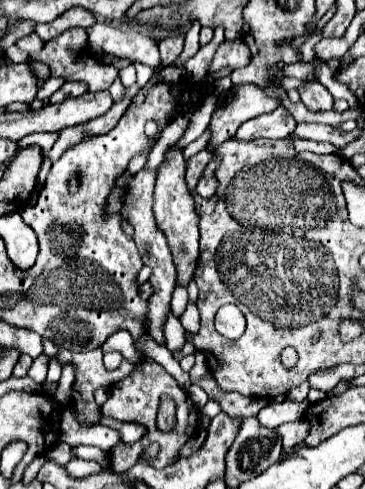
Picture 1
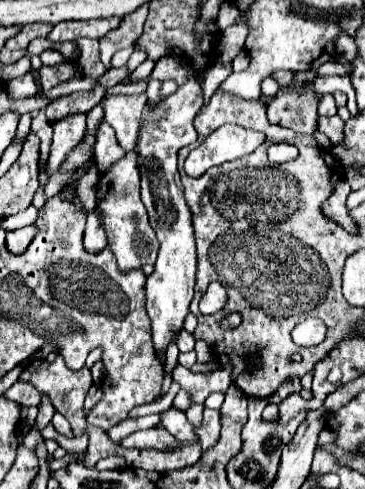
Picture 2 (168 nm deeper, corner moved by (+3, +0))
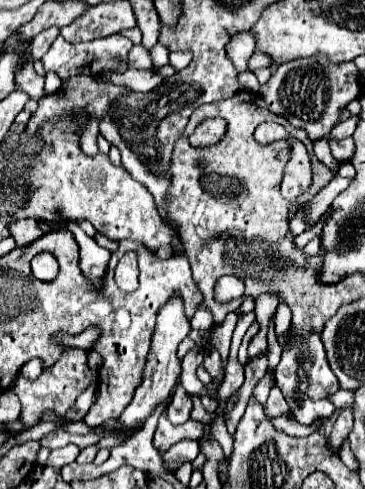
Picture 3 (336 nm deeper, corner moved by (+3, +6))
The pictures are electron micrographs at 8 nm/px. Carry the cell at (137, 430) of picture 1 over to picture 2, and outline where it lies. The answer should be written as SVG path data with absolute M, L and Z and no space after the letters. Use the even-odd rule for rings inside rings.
M150 428L150 430L138 430L130 436L126 436L126 440L122 440L124 448L168 448L172 444L178 444L176 438L170 436L168 430L164 428Z

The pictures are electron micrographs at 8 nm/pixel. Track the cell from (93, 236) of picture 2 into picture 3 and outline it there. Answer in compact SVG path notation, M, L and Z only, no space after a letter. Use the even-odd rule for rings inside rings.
M74 230L74 238L80 246L80 270L86 276L86 280L94 286L100 288L104 274L106 274L106 266L110 260L110 250L98 246L94 242L94 238L86 236L82 230Z

